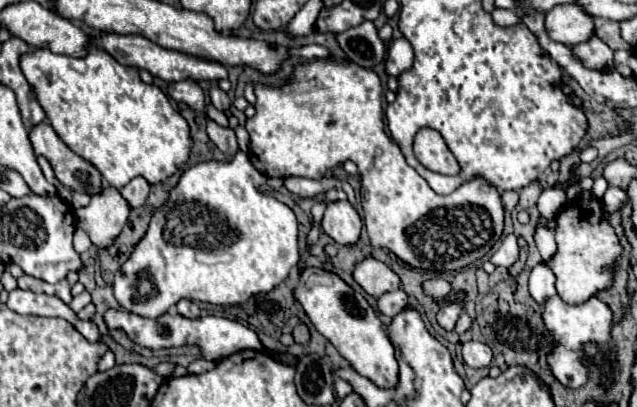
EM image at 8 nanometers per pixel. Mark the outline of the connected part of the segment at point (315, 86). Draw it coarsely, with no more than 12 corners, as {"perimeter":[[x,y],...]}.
{"perimeter":[[296,67],[254,89],[250,161],[354,161],[374,247],[452,273],[500,239],[484,179],[438,195],[384,133],[378,75]]}

